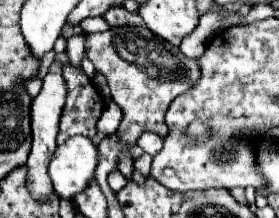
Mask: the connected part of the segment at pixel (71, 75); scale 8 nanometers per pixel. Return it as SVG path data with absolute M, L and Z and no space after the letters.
M65 64L63 76L67 82L67 102L61 114L57 144L63 144L75 134L93 138L97 134L97 120L105 104L83 70L75 70L73 66Z

